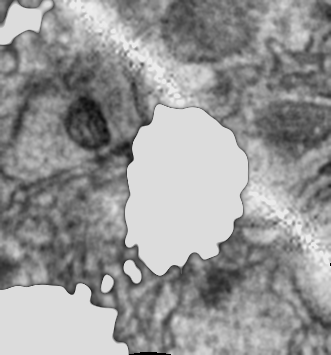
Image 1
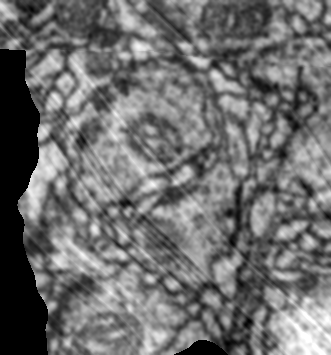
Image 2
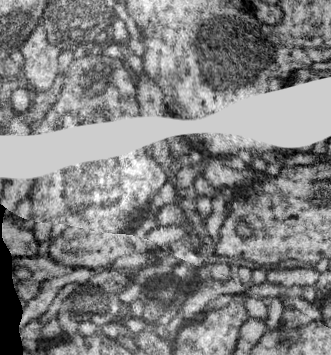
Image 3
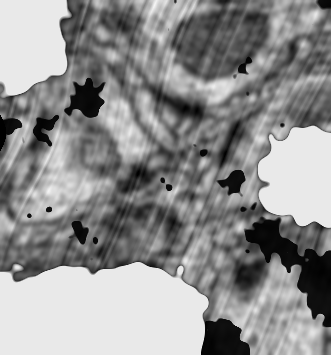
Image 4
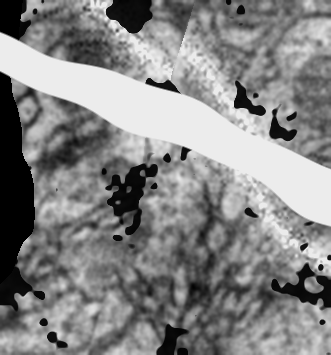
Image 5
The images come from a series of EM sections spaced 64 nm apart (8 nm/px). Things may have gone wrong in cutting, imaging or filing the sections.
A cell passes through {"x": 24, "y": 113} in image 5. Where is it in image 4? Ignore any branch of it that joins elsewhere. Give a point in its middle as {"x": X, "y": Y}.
{"x": 19, "y": 102}

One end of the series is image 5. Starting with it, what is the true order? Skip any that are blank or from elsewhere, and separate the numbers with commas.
5, 2, 1, 4, 3

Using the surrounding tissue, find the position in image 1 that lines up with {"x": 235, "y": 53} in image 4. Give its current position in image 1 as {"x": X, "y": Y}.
{"x": 220, "y": 42}

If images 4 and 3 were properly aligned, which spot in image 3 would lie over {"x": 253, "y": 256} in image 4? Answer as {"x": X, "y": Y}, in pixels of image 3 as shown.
{"x": 295, "y": 319}

